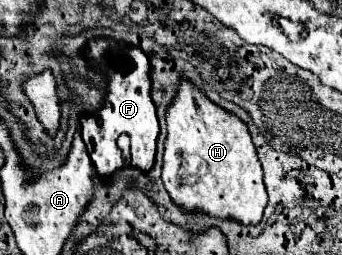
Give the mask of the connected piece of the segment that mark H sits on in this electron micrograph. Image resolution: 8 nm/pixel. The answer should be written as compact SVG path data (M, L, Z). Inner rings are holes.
M181 81L167 109L167 131L163 183L175 205L217 219L233 219L241 225L257 225L267 205L267 191L245 123L211 103L189 81Z

